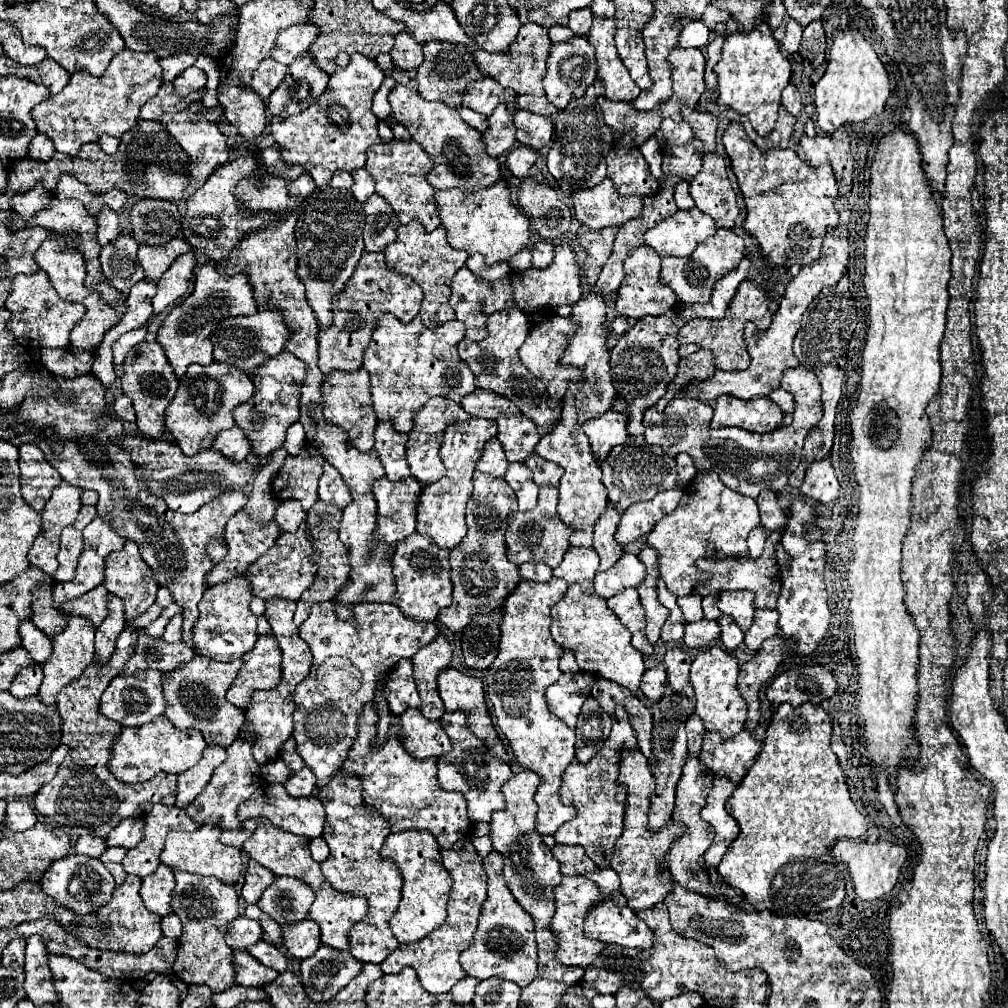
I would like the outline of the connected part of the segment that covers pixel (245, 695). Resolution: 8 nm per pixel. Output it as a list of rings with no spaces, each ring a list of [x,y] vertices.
[[[259,637],[255,647],[243,655],[243,667],[233,681],[233,685],[227,691],[229,703],[237,707],[247,707],[251,693],[257,689],[273,689],[277,687],[277,679],[281,679],[281,649],[277,647],[277,641],[273,637]]]

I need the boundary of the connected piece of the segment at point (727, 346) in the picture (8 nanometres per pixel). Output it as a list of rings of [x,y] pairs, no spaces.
[[[745,279],[741,281],[741,285],[737,287],[737,293],[733,297],[733,303],[729,305],[729,311],[725,315],[725,319],[719,321],[711,321],[711,319],[693,319],[689,323],[685,323],[677,335],[679,343],[697,343],[703,349],[709,349],[713,353],[713,363],[717,365],[717,369],[725,369],[725,371],[735,371],[735,369],[745,369],[749,367],[749,353],[747,353],[747,345],[743,341],[743,329],[747,321],[755,321],[755,325],[759,329],[765,329],[771,323],[773,313],[769,311],[771,299],[767,295],[767,291],[763,287],[759,287],[755,281]]]

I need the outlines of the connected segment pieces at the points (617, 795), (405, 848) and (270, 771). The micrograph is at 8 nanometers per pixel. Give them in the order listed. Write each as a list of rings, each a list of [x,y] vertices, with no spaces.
[[[617,705],[613,715],[613,729],[609,739],[605,741],[603,749],[595,753],[595,757],[589,763],[581,763],[573,759],[569,767],[563,773],[563,783],[559,789],[559,799],[565,805],[573,805],[577,809],[577,817],[565,823],[557,835],[557,843],[565,845],[579,845],[585,849],[587,857],[601,869],[609,867],[609,859],[615,849],[615,841],[623,833],[623,815],[625,815],[625,799],[627,799],[627,787],[617,781],[619,775],[619,761],[623,749],[637,749],[637,735],[631,727],[629,713],[623,705]]]
[[[401,831],[391,833],[383,843],[383,855],[391,857],[403,875],[403,899],[399,903],[397,915],[389,919],[391,931],[399,943],[413,943],[427,937],[431,931],[439,929],[447,919],[447,899],[451,891],[449,871],[441,863],[441,851],[437,841],[429,831]]]
[[[277,759],[277,761],[273,761],[273,763],[269,763],[267,765],[267,781],[269,783],[287,783],[287,779],[289,779],[289,775],[291,775],[291,771],[289,771],[289,767],[281,761],[281,759]]]

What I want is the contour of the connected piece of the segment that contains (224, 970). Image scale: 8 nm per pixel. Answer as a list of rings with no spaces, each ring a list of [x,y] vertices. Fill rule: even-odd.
[[[173,871],[177,879],[175,895],[173,895],[173,913],[179,915],[183,923],[183,935],[177,943],[177,957],[171,967],[173,975],[179,977],[185,983],[205,983],[211,987],[211,991],[225,991],[235,985],[235,967],[233,967],[233,951],[225,943],[225,933],[229,929],[229,923],[239,915],[237,905],[237,893],[233,885],[225,885],[219,879],[203,879],[199,875],[189,875],[185,871]]]

